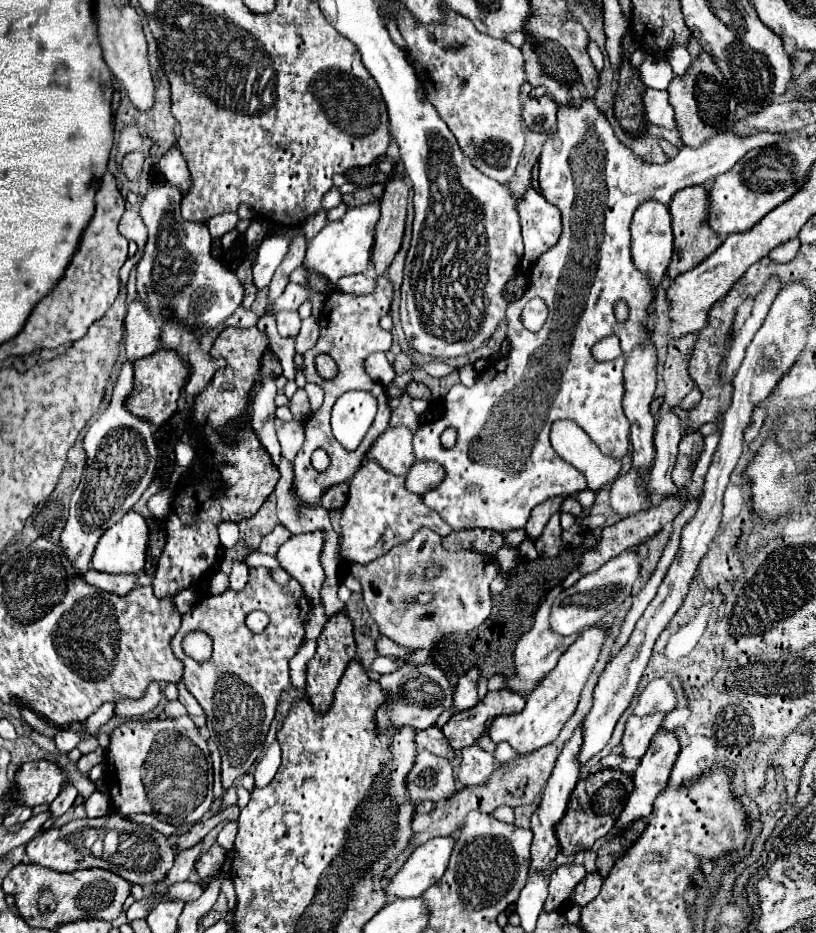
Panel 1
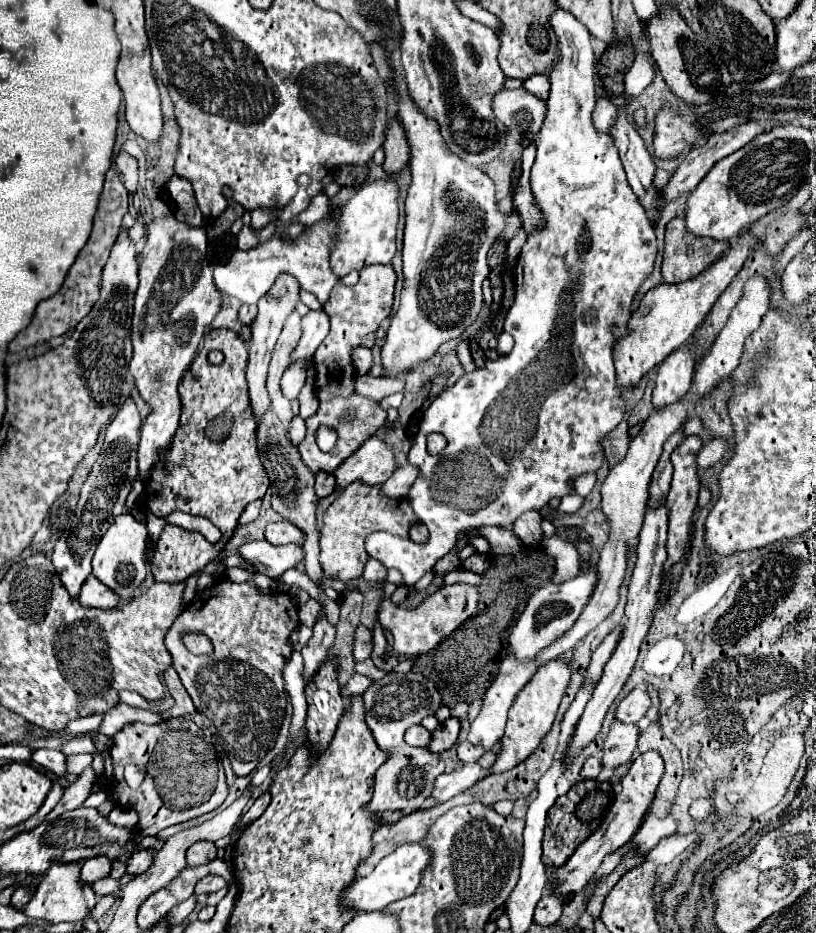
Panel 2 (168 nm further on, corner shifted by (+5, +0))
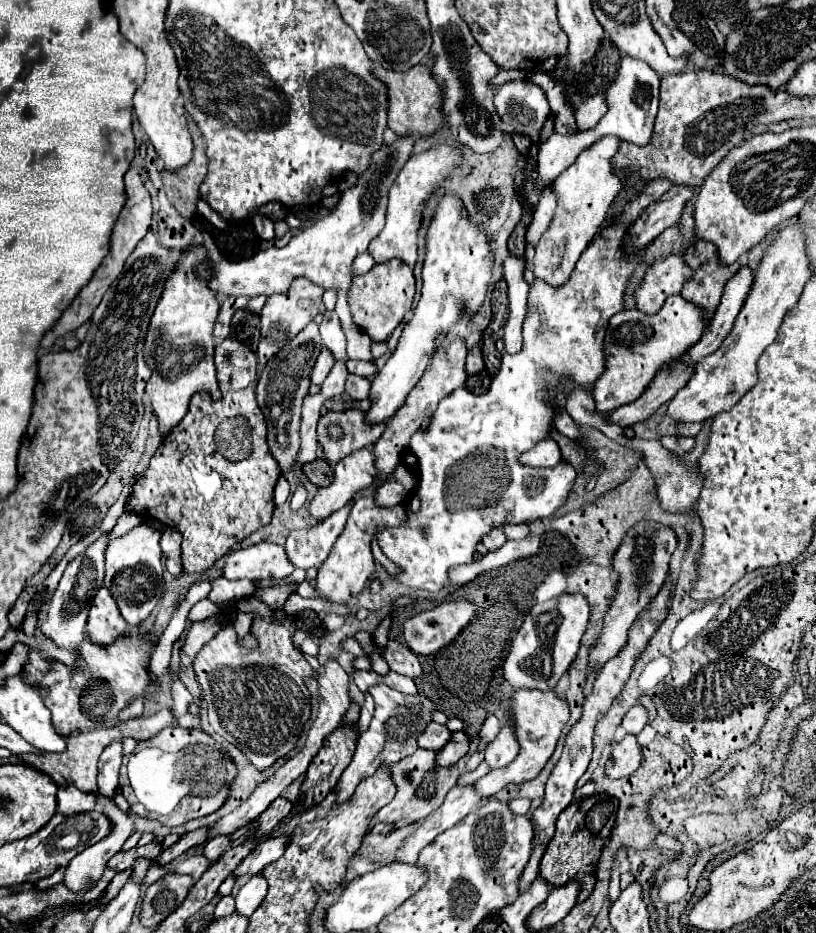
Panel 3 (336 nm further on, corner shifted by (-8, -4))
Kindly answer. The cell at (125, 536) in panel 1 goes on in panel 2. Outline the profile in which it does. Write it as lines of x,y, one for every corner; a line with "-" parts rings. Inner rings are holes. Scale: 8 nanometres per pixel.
121,514
109,526
105,536
99,540
99,546
93,556
93,574
101,580
107,588
111,588
121,600
131,600
135,590
141,586
147,574
145,564
145,550
147,550
147,528
145,524
137,522
131,514

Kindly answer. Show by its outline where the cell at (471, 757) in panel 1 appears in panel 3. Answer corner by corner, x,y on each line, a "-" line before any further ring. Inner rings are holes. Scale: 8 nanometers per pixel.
456,784
444,798
442,806
426,816
420,824
418,830
402,844
402,848
396,854
398,862
416,862
420,850
430,844
438,834
460,822
468,812
472,812
480,802
480,796
476,794
476,788
470,786
460,786

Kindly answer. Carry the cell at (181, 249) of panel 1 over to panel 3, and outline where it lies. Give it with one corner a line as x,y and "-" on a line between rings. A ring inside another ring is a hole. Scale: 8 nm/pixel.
188,246
176,270
168,276
164,284
162,298
152,314
146,344
144,360
152,370
152,376
146,384
146,394
152,400
154,414
158,416
158,432
162,438
180,424
188,412
188,402
194,392
218,390
216,372
214,372
214,342
212,328
218,316
216,292
208,288
212,280
212,262
204,246

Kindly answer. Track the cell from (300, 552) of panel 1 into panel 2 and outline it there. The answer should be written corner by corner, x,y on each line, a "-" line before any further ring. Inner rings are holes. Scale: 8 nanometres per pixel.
255,540
245,542
239,548
239,556
247,560
259,574
277,578
277,574
295,568
295,564
303,560
303,548
297,544
273,546
267,540

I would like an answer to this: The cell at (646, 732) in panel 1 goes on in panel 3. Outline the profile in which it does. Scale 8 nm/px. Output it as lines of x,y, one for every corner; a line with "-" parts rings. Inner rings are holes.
626,734
612,750
612,760
608,762
608,778
624,778
636,772
642,762
642,750
634,734

